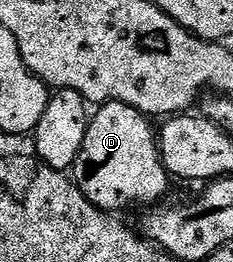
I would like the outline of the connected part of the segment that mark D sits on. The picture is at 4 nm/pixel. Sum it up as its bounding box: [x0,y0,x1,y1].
[73,101,173,211]

